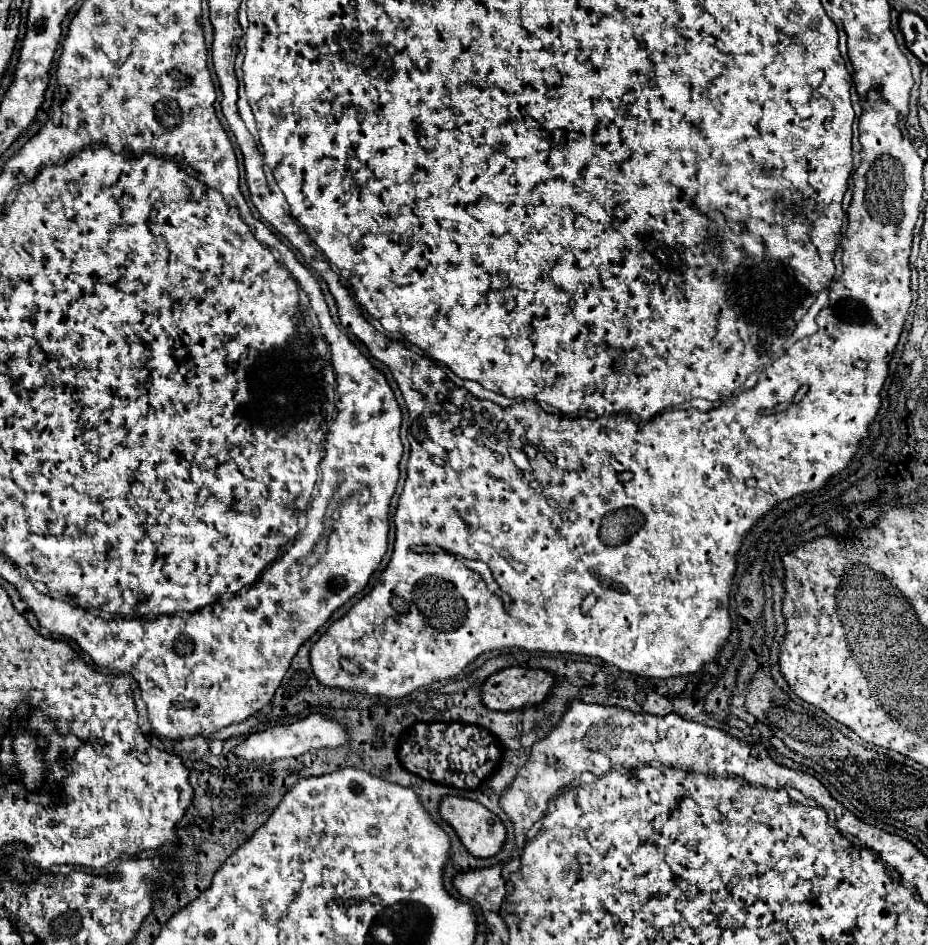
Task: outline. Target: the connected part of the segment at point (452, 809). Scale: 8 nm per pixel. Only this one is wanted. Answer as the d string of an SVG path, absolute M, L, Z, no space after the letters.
M443 797L439 803L439 815L445 823L453 827L459 841L473 857L493 857L495 853L499 853L501 845L505 843L505 827L499 821L499 817L477 801L463 797Z

